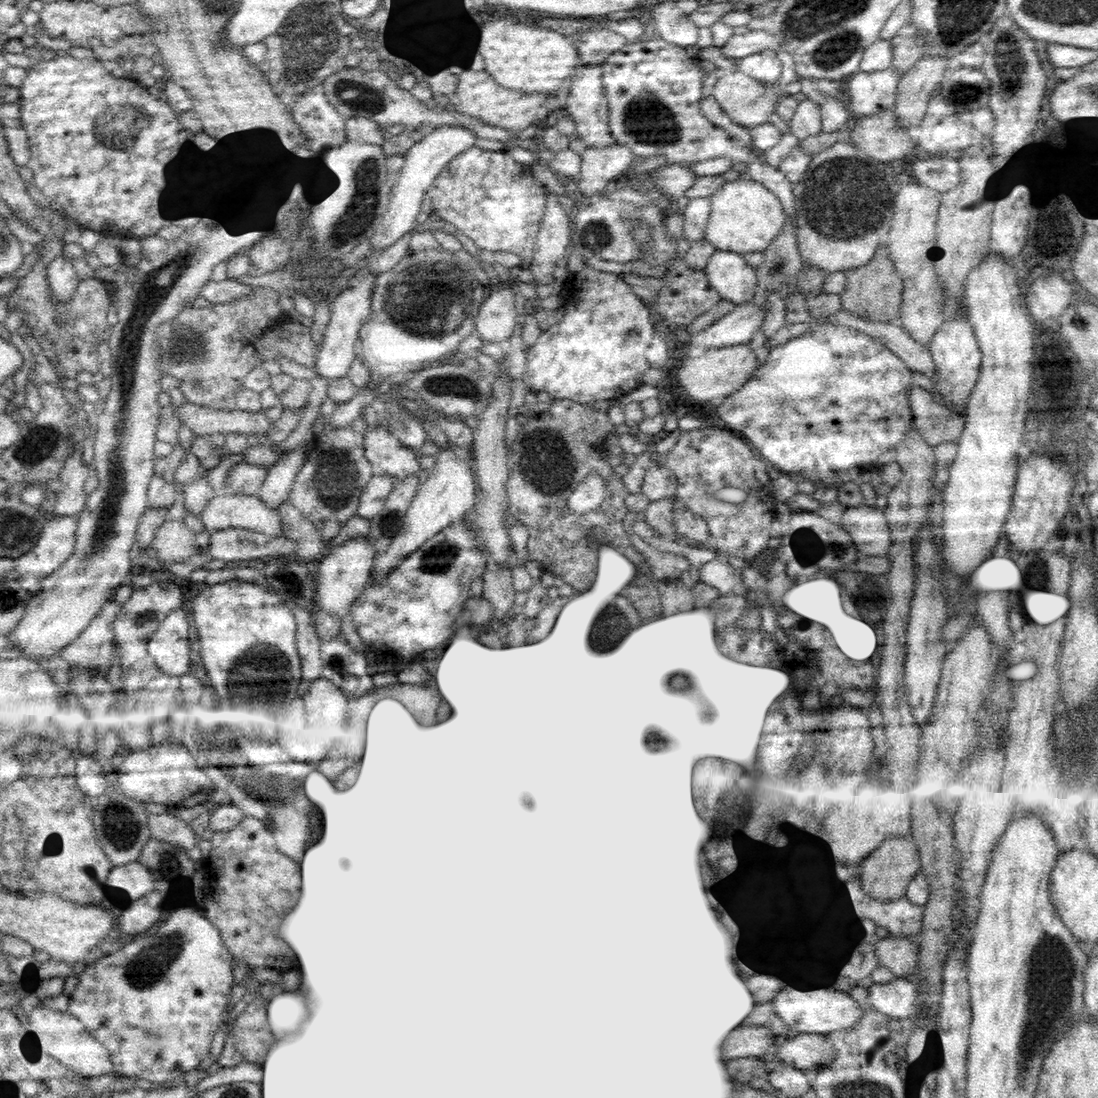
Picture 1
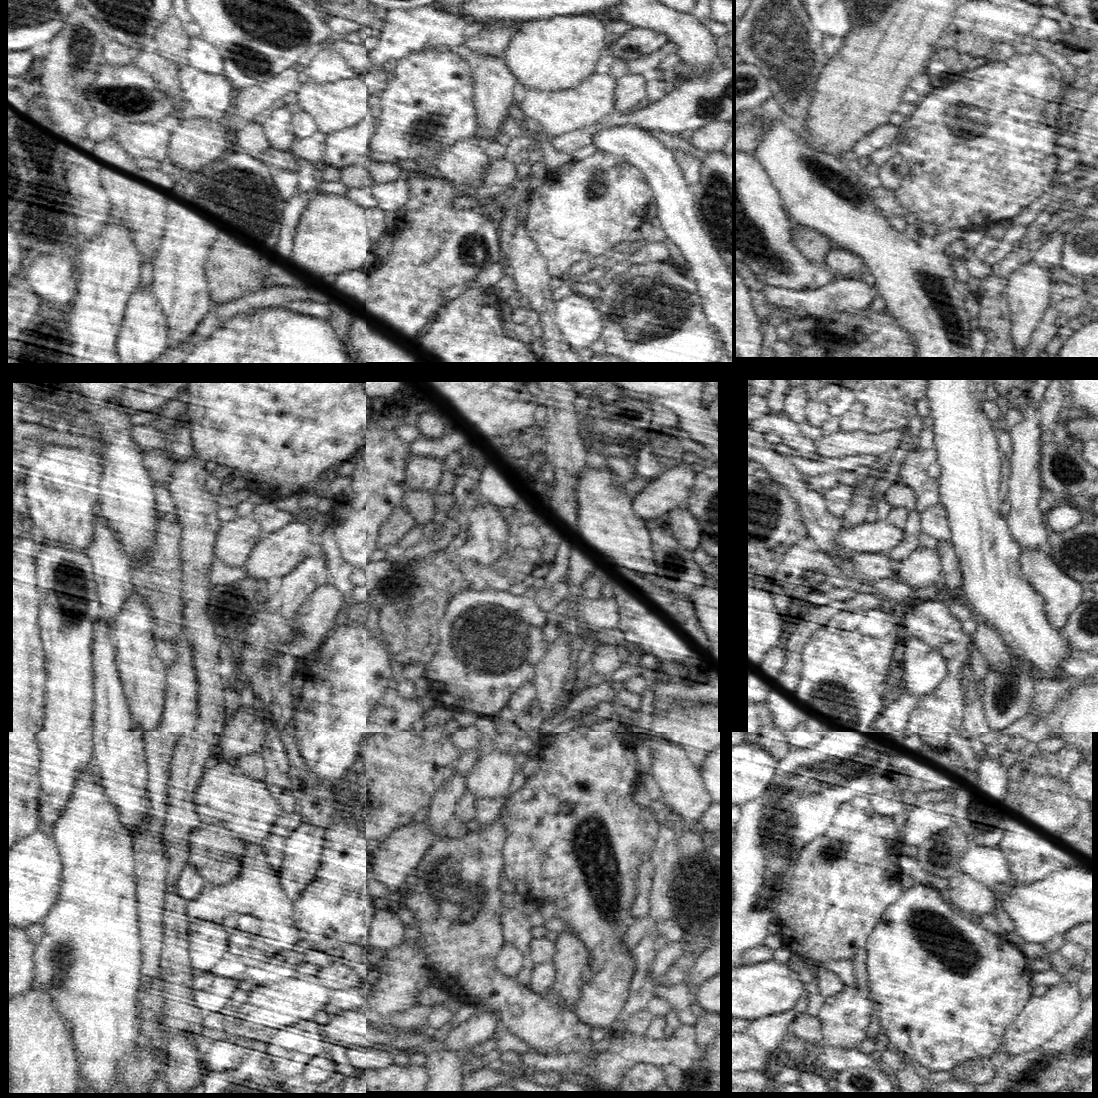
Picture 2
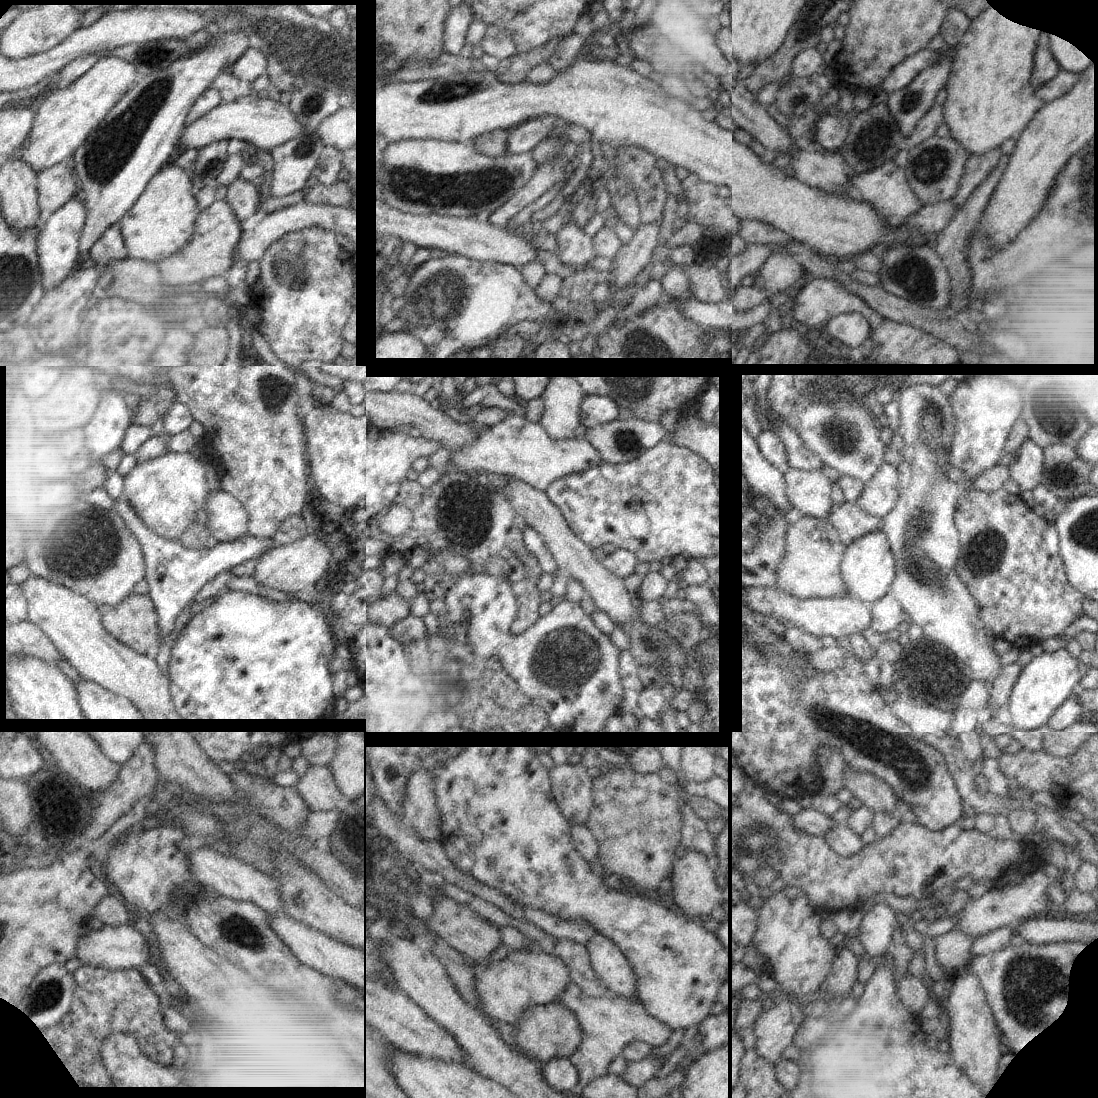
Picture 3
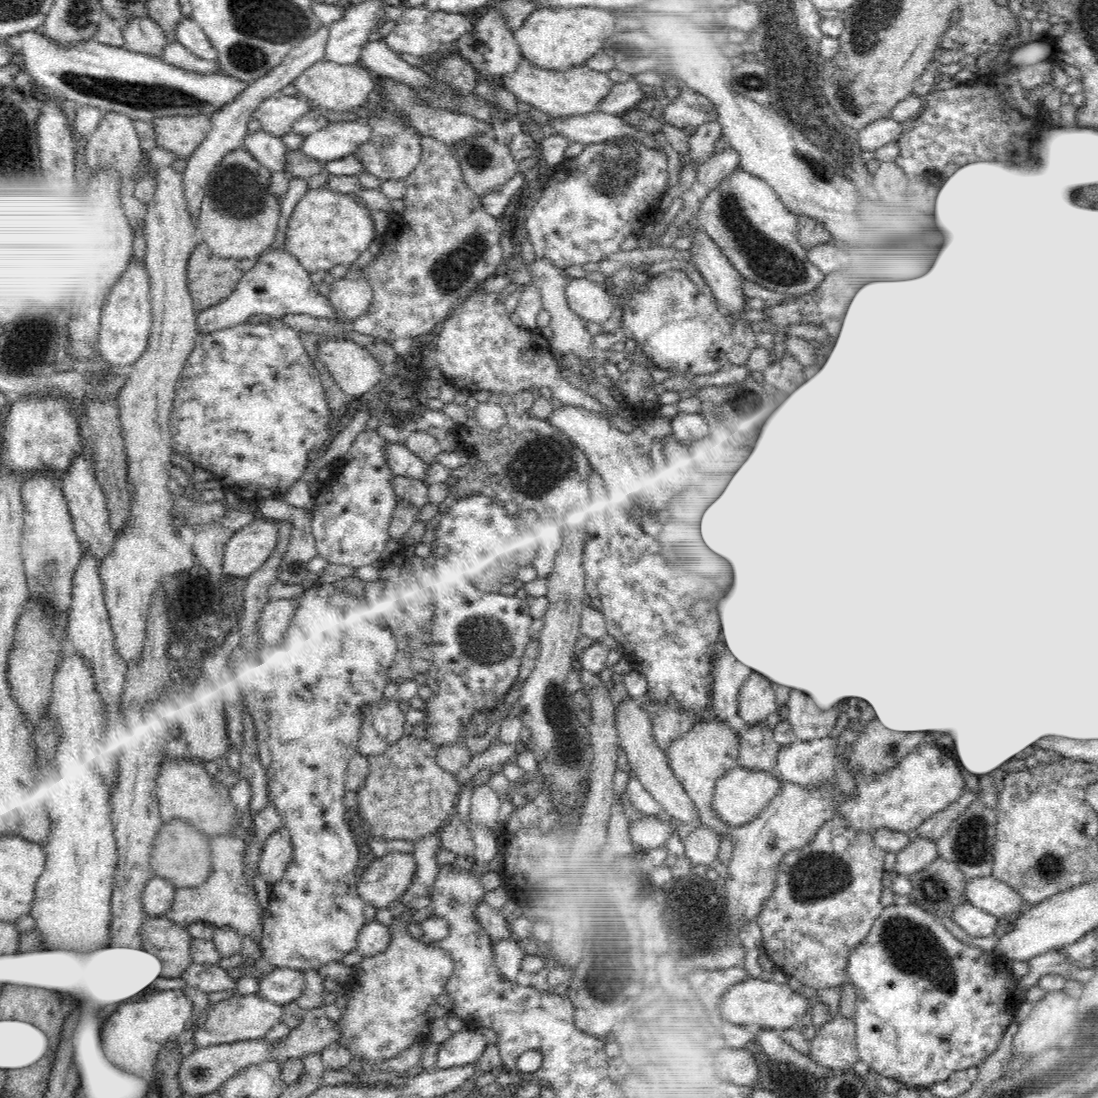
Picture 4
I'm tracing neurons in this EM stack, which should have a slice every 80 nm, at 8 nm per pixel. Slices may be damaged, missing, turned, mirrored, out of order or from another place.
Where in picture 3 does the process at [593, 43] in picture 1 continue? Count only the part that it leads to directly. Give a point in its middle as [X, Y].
[110, 247]

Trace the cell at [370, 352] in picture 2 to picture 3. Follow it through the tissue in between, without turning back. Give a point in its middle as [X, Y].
[291, 569]

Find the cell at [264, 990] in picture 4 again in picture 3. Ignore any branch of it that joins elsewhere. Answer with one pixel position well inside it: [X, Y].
[714, 1030]

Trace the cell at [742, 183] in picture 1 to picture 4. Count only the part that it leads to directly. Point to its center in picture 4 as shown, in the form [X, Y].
[326, 229]

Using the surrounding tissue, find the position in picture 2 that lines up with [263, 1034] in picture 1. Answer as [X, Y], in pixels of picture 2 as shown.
[841, 1020]

